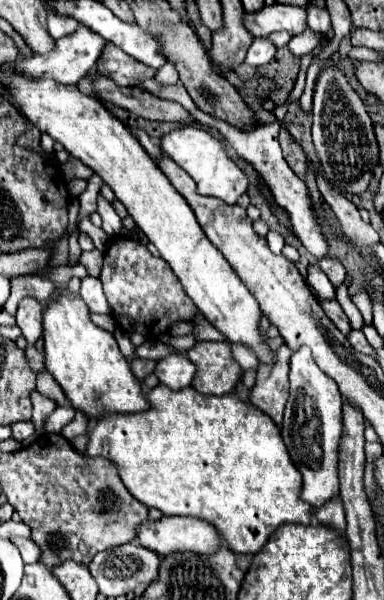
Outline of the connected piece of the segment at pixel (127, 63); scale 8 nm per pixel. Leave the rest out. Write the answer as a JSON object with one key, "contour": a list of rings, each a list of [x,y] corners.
{"contour":[[[107,44],[103,56],[97,62],[97,72],[109,76],[119,86],[135,86],[147,78],[155,78],[157,70],[133,60],[115,44]]]}

